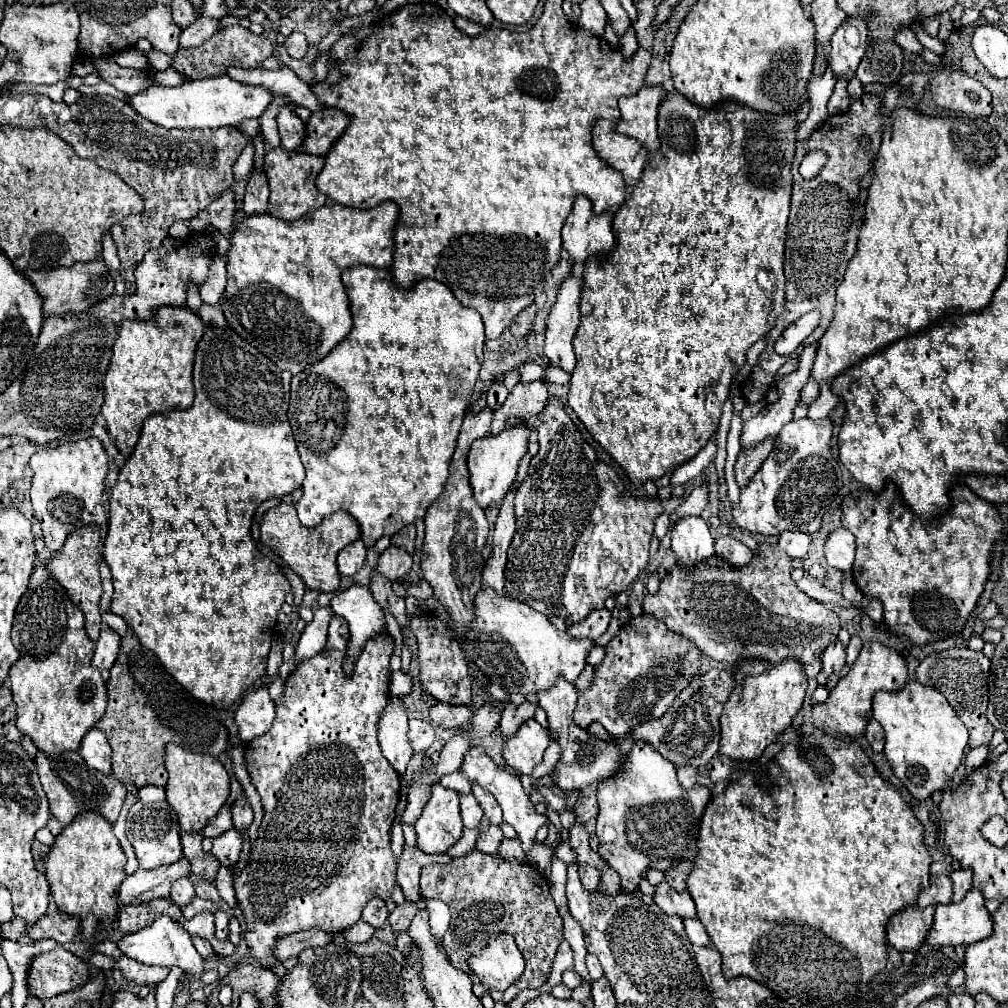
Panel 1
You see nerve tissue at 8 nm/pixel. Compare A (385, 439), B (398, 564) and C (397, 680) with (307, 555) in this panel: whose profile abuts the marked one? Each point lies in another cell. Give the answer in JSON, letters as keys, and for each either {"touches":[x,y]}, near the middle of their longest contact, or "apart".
{"A":{"touches":[328,516]},"B":"apart","C":"apart"}

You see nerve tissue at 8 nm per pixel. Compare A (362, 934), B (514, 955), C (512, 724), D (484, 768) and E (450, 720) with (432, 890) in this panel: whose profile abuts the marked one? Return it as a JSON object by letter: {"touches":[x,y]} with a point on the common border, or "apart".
{"A":"apart","B":{"touches":[483,946]},"C":"apart","D":{"touches":[536,869]},"E":"apart"}

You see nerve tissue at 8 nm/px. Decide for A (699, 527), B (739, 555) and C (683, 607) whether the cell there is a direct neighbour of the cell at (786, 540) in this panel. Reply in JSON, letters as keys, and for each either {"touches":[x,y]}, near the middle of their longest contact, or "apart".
{"A":"apart","B":"apart","C":{"touches":[782,548]}}

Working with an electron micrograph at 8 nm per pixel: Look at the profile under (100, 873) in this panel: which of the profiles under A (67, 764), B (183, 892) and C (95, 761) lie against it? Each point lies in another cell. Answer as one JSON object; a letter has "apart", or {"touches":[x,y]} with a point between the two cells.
{"A":{"touches":[91,810]},"B":"apart","C":"apart"}

